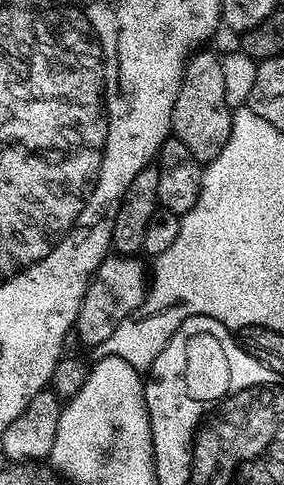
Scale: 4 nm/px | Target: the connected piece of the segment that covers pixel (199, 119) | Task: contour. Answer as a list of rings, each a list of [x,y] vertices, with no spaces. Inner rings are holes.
[[[195,51],[187,59],[170,126],[176,139],[184,142],[199,162],[209,162],[220,154],[220,150],[224,150],[224,142],[228,142],[228,134],[232,130],[232,109],[224,98],[222,56],[202,51]]]

